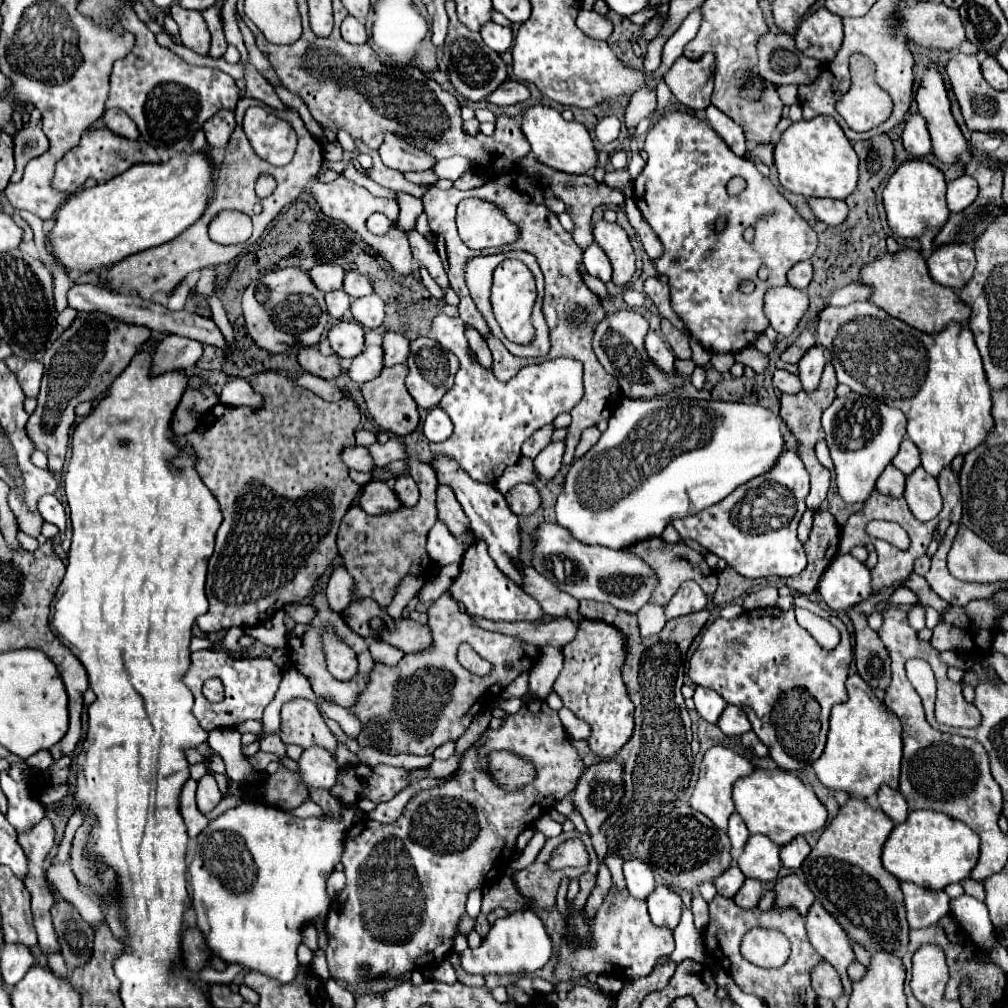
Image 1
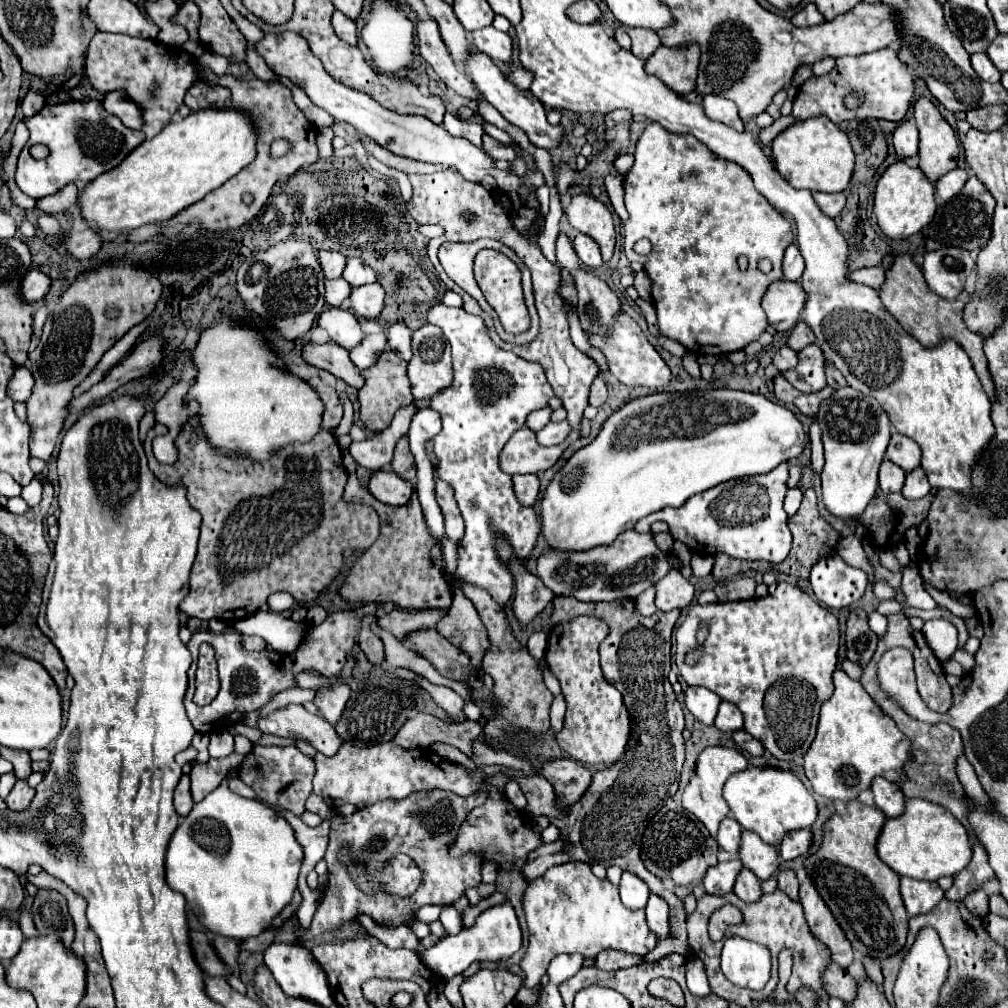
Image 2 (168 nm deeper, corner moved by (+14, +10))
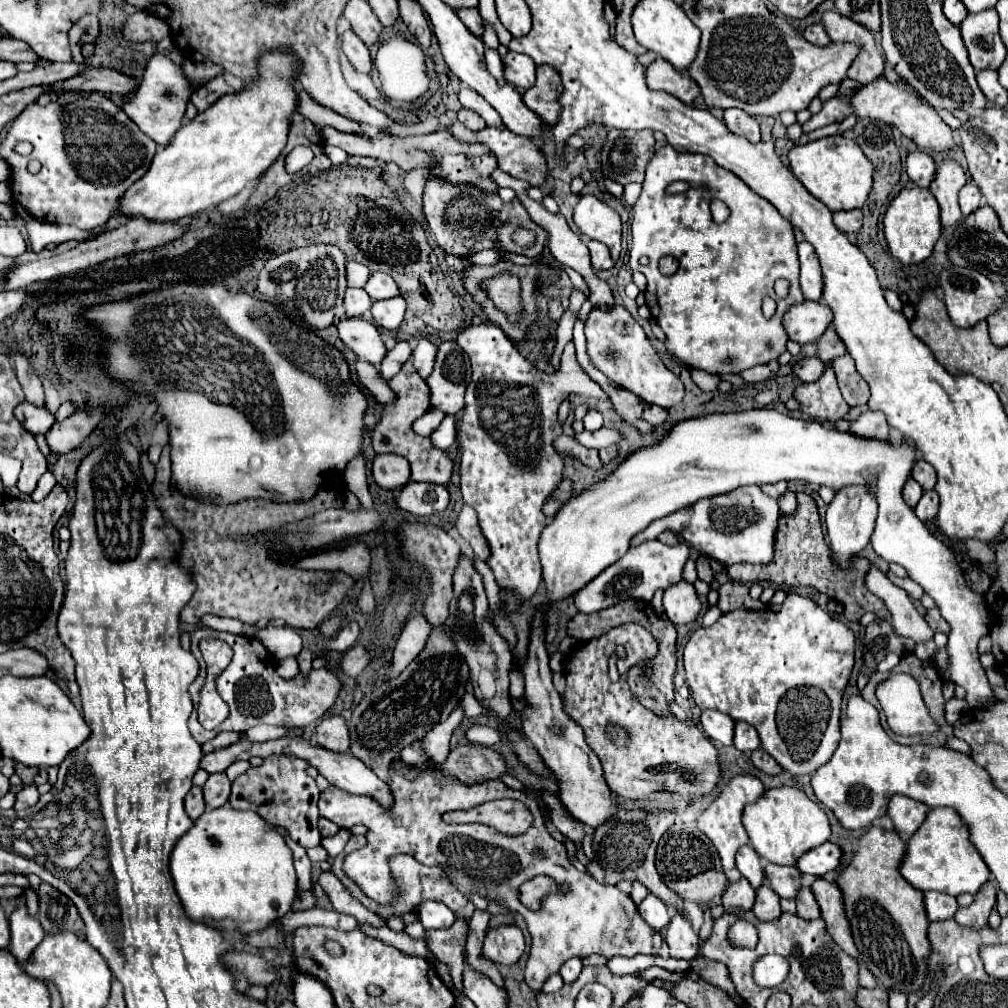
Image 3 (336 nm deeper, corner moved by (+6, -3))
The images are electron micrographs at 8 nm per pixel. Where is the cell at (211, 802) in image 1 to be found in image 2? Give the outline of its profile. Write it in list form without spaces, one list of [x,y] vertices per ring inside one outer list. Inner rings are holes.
[[[232,753],[227,758],[221,758],[221,760],[209,760],[207,764],[201,764],[201,766],[195,766],[191,770],[191,796],[193,796],[193,802],[199,802],[203,800],[209,792],[213,792],[221,780],[225,778],[227,770],[231,766],[238,767],[245,754]]]

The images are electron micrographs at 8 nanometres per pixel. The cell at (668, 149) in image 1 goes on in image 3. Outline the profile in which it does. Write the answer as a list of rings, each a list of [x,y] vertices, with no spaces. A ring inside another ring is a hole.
[[[663,145],[661,149],[657,149],[655,157],[651,159],[651,163],[647,165],[647,175],[645,175],[645,181],[643,181],[643,193],[637,201],[637,205],[633,207],[633,223],[631,223],[631,229],[633,229],[633,247],[631,247],[631,259],[629,259],[629,265],[637,271],[641,271],[645,277],[647,277],[647,291],[645,291],[645,301],[647,301],[647,307],[653,315],[653,319],[657,321],[657,325],[663,329],[665,333],[665,349],[677,357],[679,361],[683,361],[687,367],[691,369],[703,369],[707,373],[741,373],[749,367],[755,367],[759,363],[769,363],[773,359],[777,359],[781,353],[787,351],[787,341],[789,341],[789,335],[785,333],[783,329],[783,315],[789,307],[797,305],[797,303],[803,303],[803,293],[801,293],[801,287],[799,287],[799,259],[797,259],[797,243],[795,243],[795,235],[793,235],[793,227],[785,221],[785,217],[781,217],[781,213],[777,213],[777,209],[773,209],[773,205],[769,205],[769,201],[765,201],[763,197],[757,197],[757,193],[753,193],[741,179],[733,177],[733,173],[725,173],[725,169],[721,169],[717,163],[713,163],[711,157],[701,157],[701,155],[691,155],[691,153],[679,153],[675,151],[671,145]],[[673,181],[687,181],[689,183],[689,189],[685,193],[677,193],[677,195],[665,195],[665,187]],[[713,199],[719,199],[723,201],[729,209],[731,209],[731,215],[725,223],[715,223],[713,217],[711,217],[711,211],[709,211],[709,205]],[[641,255],[647,255],[649,257],[649,263],[647,265],[641,265],[639,263],[639,257]],[[663,255],[671,255],[679,261],[679,269],[675,275],[671,277],[663,277],[657,269],[657,261],[659,257]],[[777,279],[787,279],[791,283],[789,287],[789,295],[785,299],[779,299],[773,291],[773,283]],[[765,297],[773,297],[777,301],[777,311],[771,319],[765,319],[763,313],[761,313],[761,303]],[[771,343],[771,347],[767,347]],[[725,359],[731,359],[729,365],[725,365]]]

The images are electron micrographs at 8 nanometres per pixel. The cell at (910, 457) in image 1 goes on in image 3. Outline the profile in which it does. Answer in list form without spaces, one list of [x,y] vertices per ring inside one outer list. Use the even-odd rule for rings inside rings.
[[[919,459],[919,461],[915,463],[911,477],[913,477],[925,491],[927,491],[927,489],[933,489],[935,483],[937,483],[937,473],[935,473],[935,469],[933,469],[927,461],[923,461],[923,459]]]

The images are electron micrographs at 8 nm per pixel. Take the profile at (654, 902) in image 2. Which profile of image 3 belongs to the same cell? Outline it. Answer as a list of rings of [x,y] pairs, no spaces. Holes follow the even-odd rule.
[[[681,915],[671,917],[671,923],[665,931],[665,941],[671,957],[675,959],[693,961],[699,955],[699,933],[693,931],[691,923]]]

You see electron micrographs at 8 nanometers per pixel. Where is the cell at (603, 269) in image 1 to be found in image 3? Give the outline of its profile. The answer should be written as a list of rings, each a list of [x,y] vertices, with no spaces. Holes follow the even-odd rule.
[[[589,241],[587,247],[589,247],[589,253],[591,253],[591,265],[593,265],[593,269],[599,271],[599,269],[611,269],[613,267],[613,259],[609,255],[609,249],[603,243]]]

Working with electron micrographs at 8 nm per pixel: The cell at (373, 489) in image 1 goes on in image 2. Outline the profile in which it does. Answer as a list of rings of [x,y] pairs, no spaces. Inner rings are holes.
[[[377,470],[369,478],[369,494],[373,498],[377,498],[379,502],[389,504],[389,506],[407,504],[409,496],[411,496],[411,490],[413,490],[413,484],[401,480],[393,472]]]

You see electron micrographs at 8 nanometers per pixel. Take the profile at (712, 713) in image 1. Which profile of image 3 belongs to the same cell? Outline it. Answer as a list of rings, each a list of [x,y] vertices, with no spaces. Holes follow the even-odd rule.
[[[703,711],[701,715],[701,725],[705,729],[705,733],[709,735],[709,739],[719,741],[721,745],[733,745],[733,725],[735,721],[719,711]]]

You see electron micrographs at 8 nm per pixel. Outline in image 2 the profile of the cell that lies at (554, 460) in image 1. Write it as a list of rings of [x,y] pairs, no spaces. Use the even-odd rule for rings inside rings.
[[[567,420],[563,422],[549,422],[543,430],[537,432],[537,442],[541,446],[553,446],[553,444],[559,444],[567,438],[567,434],[571,432],[571,426],[567,424]]]

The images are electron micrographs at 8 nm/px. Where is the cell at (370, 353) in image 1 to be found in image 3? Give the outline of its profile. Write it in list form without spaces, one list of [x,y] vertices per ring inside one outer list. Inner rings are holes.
[[[399,341],[399,343],[385,355],[385,359],[383,359],[381,367],[379,367],[383,379],[395,377],[395,375],[401,371],[403,363],[411,357],[411,353],[413,353],[413,351],[411,351],[411,345],[409,345],[407,341]]]

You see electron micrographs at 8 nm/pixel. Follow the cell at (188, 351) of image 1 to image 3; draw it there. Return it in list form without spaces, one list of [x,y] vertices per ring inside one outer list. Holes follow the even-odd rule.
[[[93,411],[93,413],[73,413],[67,421],[55,423],[51,427],[51,431],[45,435],[47,445],[57,455],[69,453],[71,449],[75,449],[95,429],[95,425],[99,423],[101,417],[103,417],[101,411]]]

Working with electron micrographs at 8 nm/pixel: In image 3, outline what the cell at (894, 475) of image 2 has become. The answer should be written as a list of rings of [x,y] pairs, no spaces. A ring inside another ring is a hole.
[[[909,479],[909,481],[905,483],[905,487],[903,487],[903,499],[907,501],[907,505],[909,505],[909,507],[915,507],[915,505],[919,503],[921,495],[923,495],[921,485],[919,485],[915,479]]]

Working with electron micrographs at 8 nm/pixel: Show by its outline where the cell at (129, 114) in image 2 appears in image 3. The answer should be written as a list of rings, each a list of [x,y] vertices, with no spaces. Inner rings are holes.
[[[153,55],[143,71],[143,81],[141,81],[139,91],[135,93],[133,101],[129,101],[123,109],[139,125],[141,131],[145,131],[157,145],[165,147],[175,135],[175,131],[183,125],[189,91],[191,89],[181,73],[181,67],[175,65],[169,57]]]

